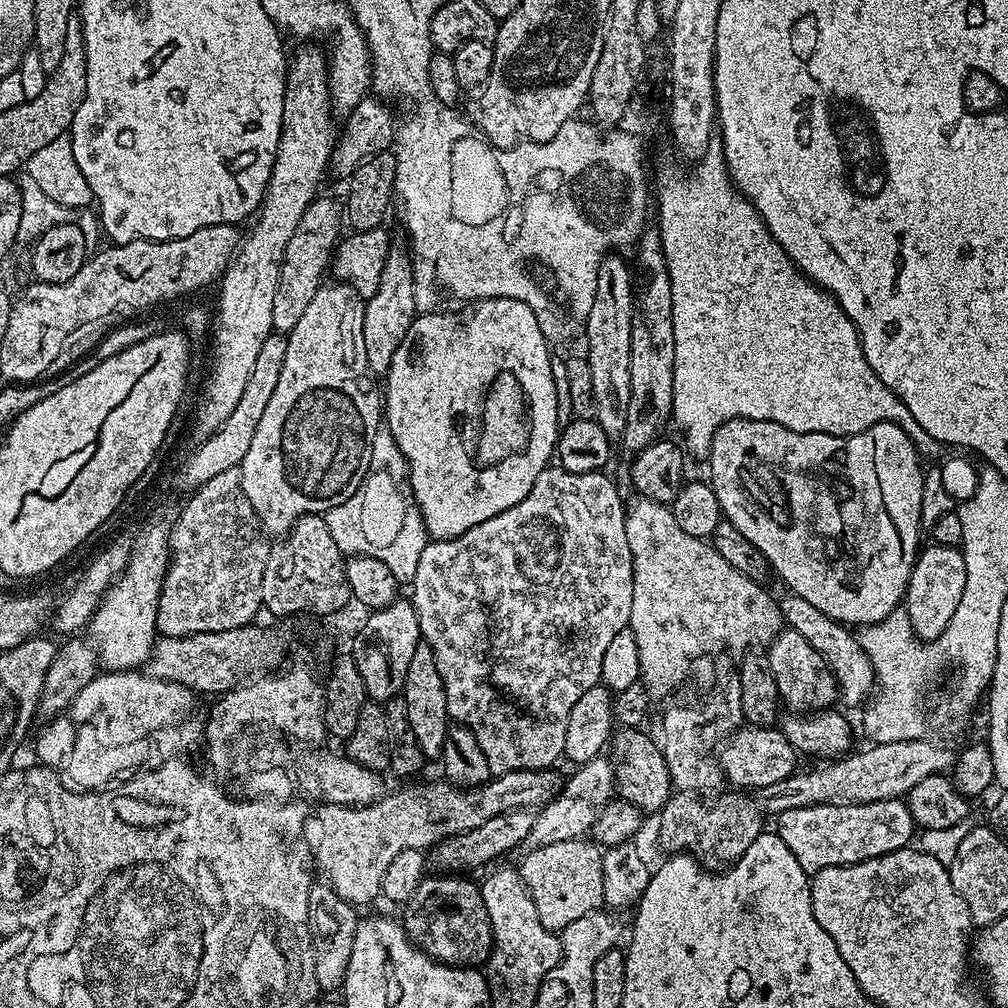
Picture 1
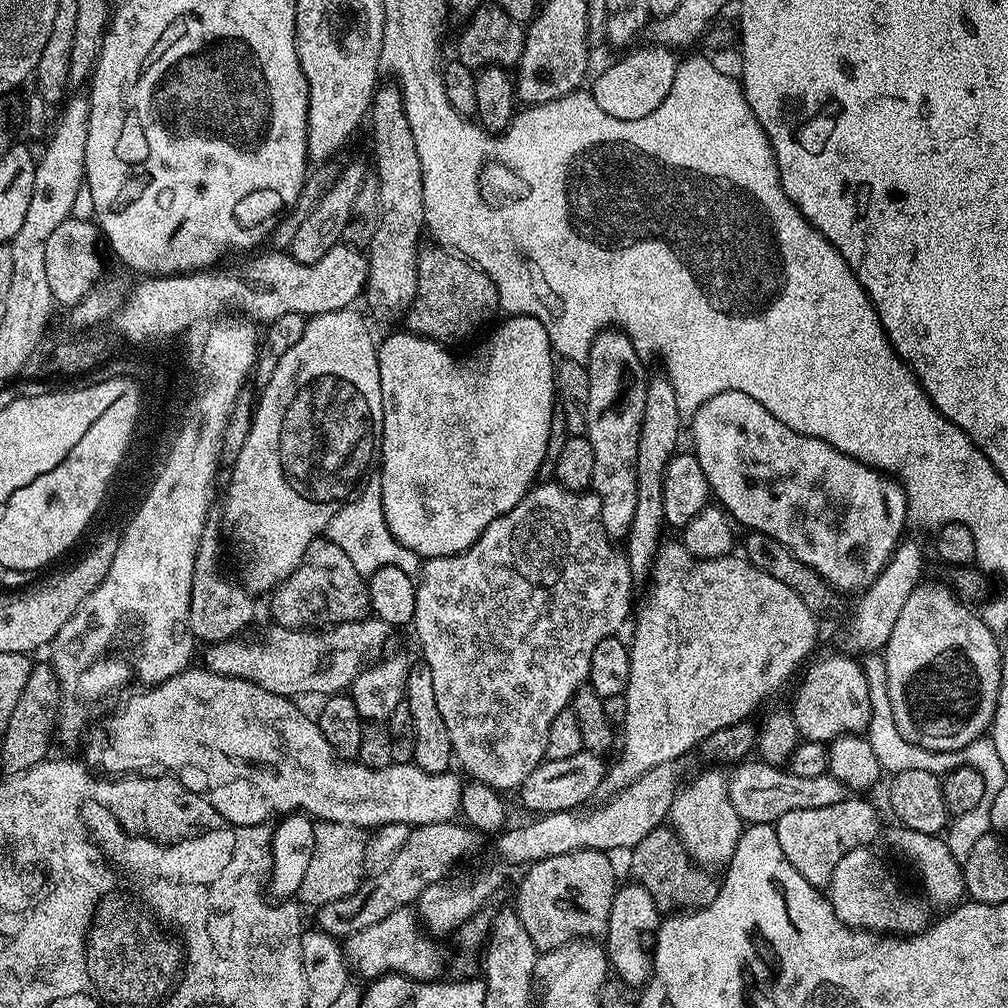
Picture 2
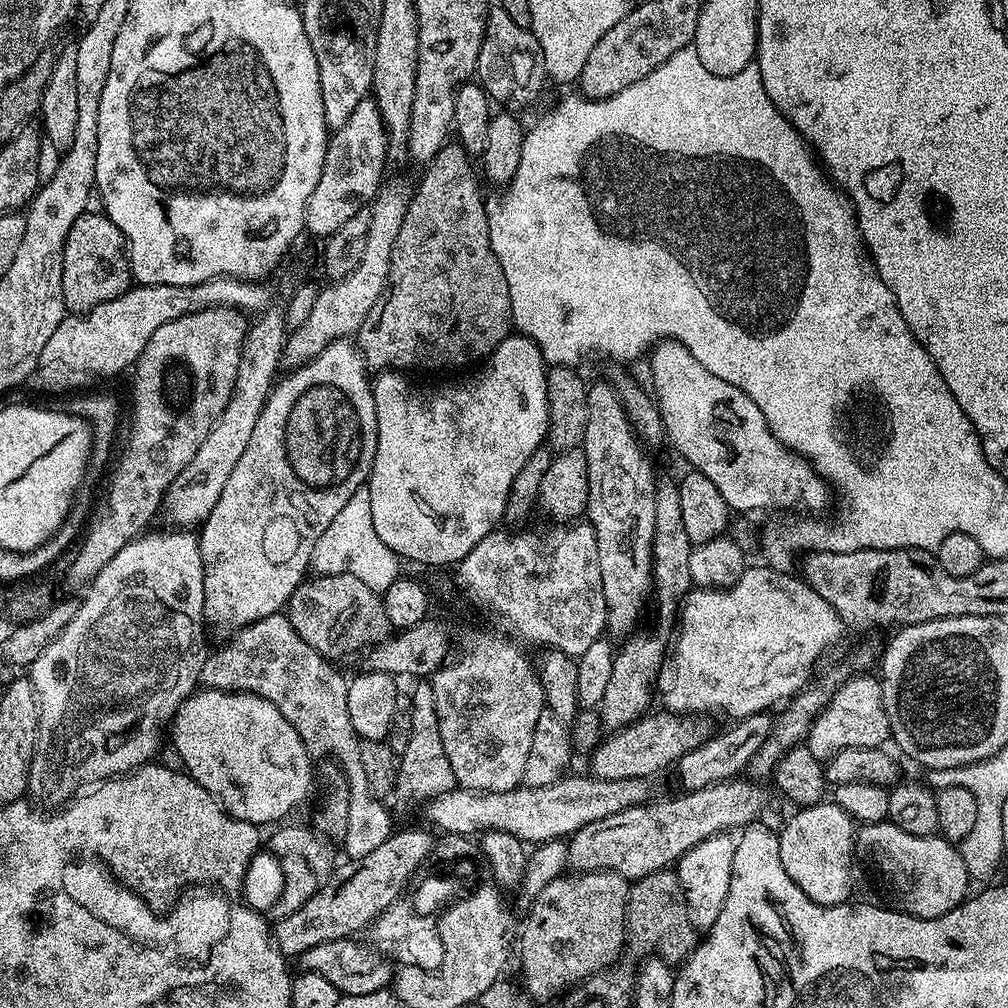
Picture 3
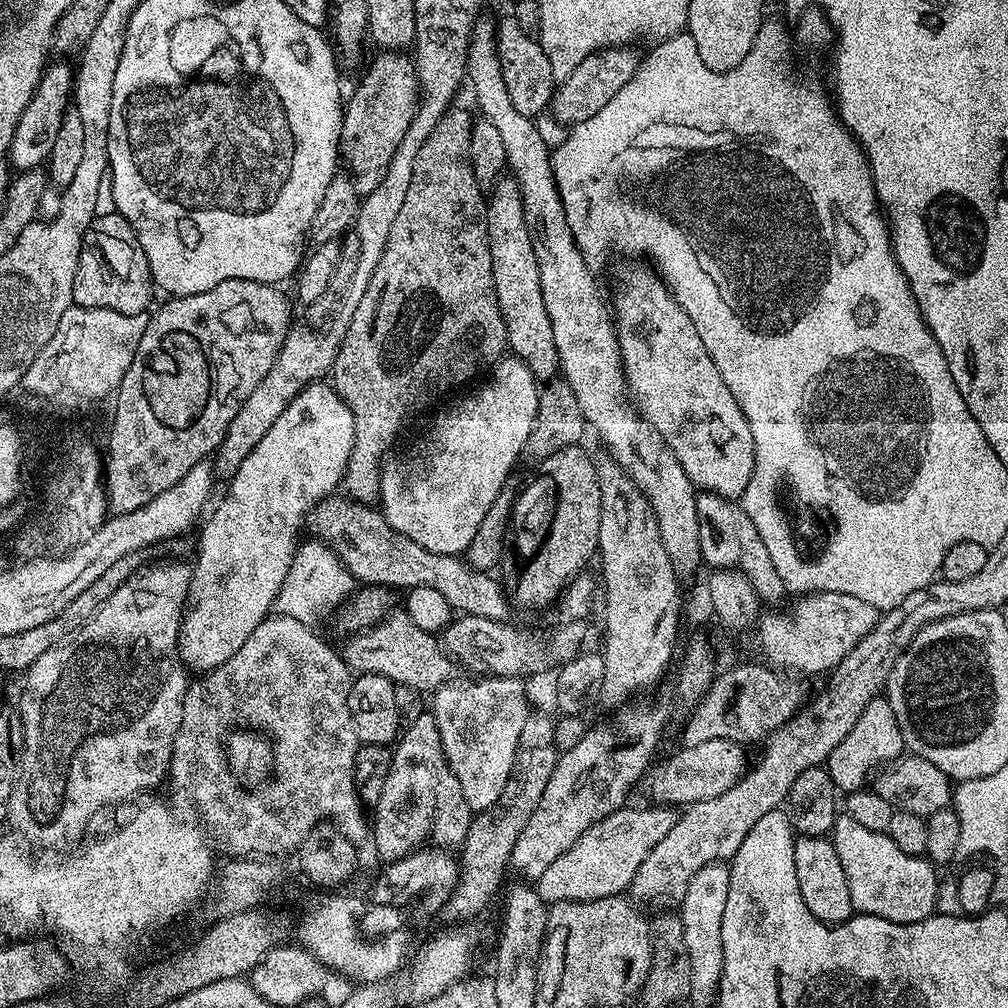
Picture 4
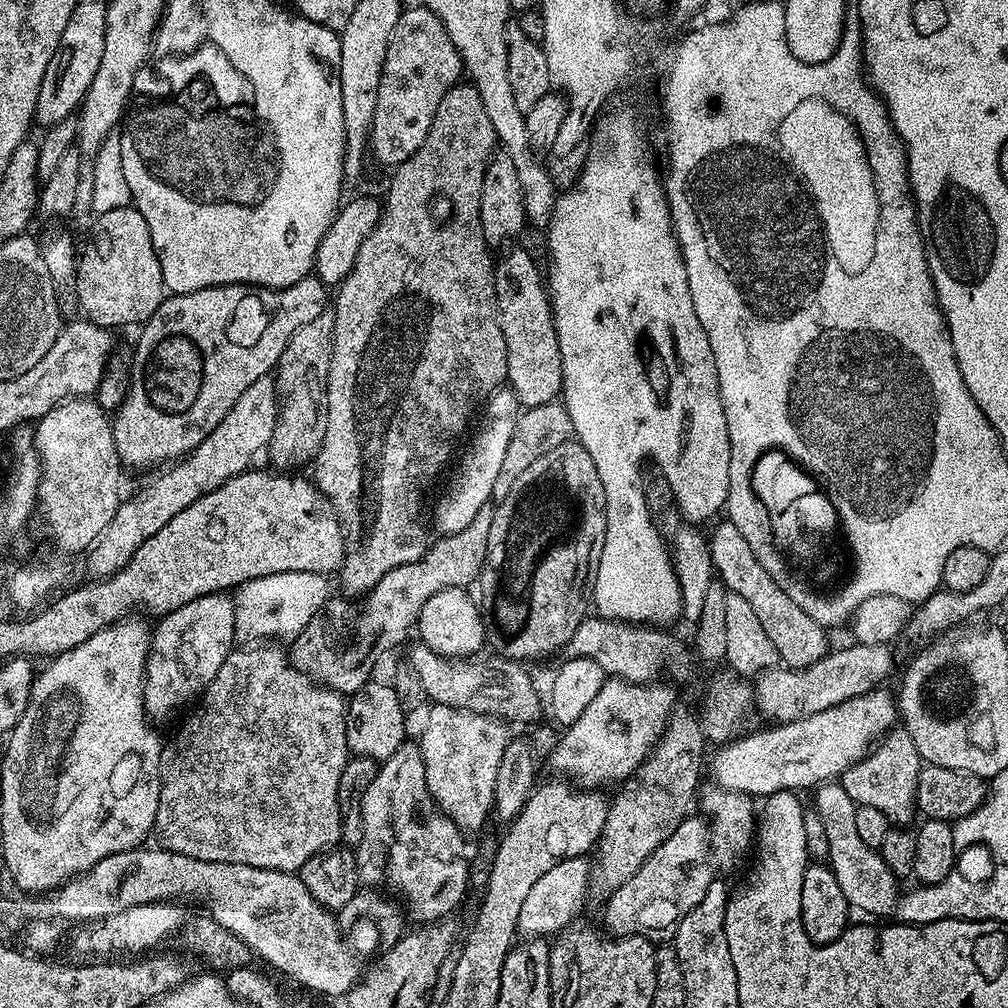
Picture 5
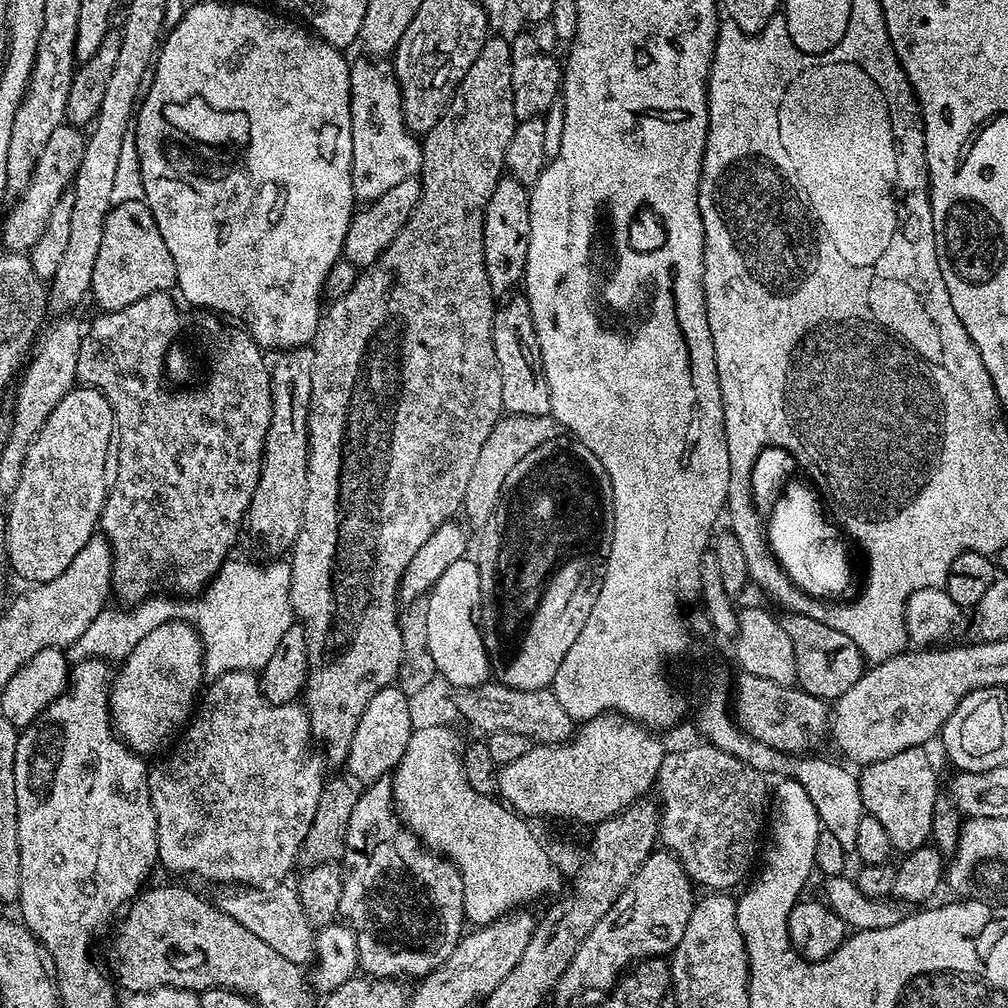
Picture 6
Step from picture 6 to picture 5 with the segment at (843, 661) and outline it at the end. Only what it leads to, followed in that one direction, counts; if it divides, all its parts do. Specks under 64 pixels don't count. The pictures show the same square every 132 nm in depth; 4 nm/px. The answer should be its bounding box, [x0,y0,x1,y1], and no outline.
[708,519,829,668]

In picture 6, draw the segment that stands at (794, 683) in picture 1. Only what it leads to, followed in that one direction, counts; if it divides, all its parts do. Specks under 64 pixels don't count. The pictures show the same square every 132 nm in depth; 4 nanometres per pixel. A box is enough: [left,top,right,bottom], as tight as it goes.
[858,747,938,854]

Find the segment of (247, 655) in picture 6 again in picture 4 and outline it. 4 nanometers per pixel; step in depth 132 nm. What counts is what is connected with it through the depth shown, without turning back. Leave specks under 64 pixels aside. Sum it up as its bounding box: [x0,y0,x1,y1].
[274,538,357,625]

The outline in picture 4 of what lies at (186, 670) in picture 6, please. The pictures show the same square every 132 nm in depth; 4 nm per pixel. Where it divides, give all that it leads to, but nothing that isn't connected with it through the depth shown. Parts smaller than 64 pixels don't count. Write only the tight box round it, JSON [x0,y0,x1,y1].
[180,382,355,674]

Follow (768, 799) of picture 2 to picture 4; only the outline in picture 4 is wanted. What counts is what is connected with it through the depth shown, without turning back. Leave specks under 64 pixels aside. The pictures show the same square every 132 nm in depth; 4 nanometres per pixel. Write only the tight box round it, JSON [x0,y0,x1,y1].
[535,806,678,905]

